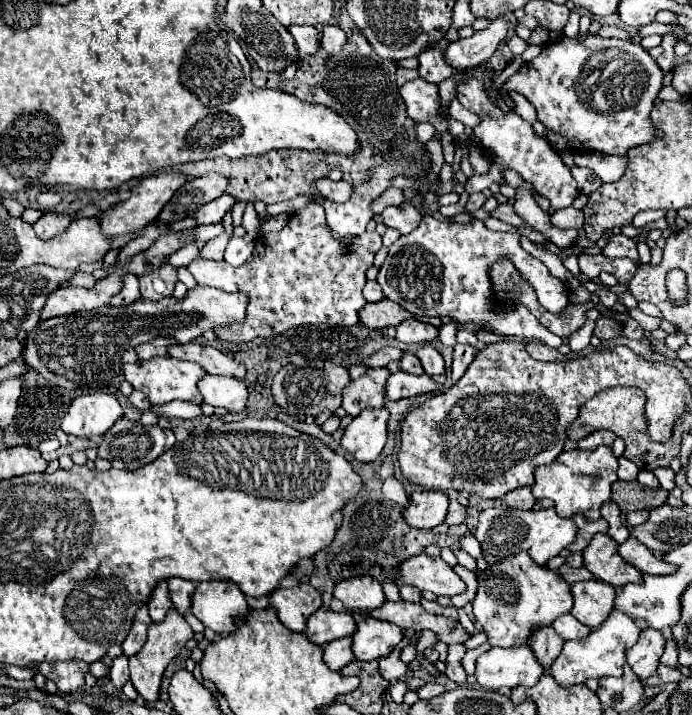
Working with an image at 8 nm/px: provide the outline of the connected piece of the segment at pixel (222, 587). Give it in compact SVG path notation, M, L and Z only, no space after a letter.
M209 580L197 584L191 596L191 612L205 628L227 636L245 624L247 618L245 594L233 582Z

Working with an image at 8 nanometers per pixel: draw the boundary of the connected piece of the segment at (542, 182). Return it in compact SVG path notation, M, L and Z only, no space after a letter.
M481 66L473 78L469 78L467 82L457 86L457 100L463 104L463 108L481 116L481 124L473 130L475 140L479 140L479 144L485 146L493 158L491 172L485 176L473 174L465 184L465 192L467 194L485 192L487 188L491 188L495 184L503 184L505 180L501 176L501 170L513 168L521 174L523 180L529 180L537 192L541 192L545 198L549 198L549 202L555 210L571 206L571 202L575 200L579 190L577 190L577 184L575 184L569 168L563 164L559 154L553 150L553 146L545 138L535 136L529 122L523 120L521 116L517 116L515 112L505 112L505 110L497 108L495 104L491 104L491 100L487 96L487 88L485 88L487 74L489 74L489 70Z

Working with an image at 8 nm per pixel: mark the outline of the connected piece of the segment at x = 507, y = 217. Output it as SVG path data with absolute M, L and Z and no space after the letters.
M499 204L493 212L489 212L493 218L497 218L497 220L501 220L501 222L505 222L505 224L511 224L511 226L515 226L515 228L521 228L521 226L525 226L525 228L529 228L515 212L513 212L513 206L511 204Z

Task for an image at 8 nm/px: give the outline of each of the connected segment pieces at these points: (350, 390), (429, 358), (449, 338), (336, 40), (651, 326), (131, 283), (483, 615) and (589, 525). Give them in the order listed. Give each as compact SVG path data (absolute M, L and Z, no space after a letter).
M371 368L363 378L351 380L351 386L343 390L343 408L333 414L343 418L345 412L349 416L357 416L361 410L375 410L385 406L385 382L389 378L387 368Z
M423 344L417 350L417 358L421 360L421 366L425 370L425 374L435 376L435 374L445 374L445 364L443 364L443 356L431 346L431 344Z
M449 322L449 324L439 326L439 336L437 336L437 340L439 340L443 346L455 346L455 334L457 334L457 324L455 324L455 322Z
M327 24L321 32L321 48L327 52L327 56L335 56L343 46L345 46L343 30L335 24Z
M631 308L631 310L629 310L629 316L631 316L631 318L635 318L635 320L641 324L641 328L643 328L643 330L657 330L657 328L659 328L659 324L661 324L661 320L659 320L659 318L651 318L651 316L643 314L639 308Z
M127 274L123 290L121 290L119 294L115 294L109 304L111 304L111 306L127 306L127 304L133 304L133 302L139 300L139 298L141 298L141 294L139 294L139 280L137 280L135 276Z
M515 554L511 558L501 560L501 564L489 566L487 574L479 576L477 596L471 600L471 606L473 606L475 620L481 624L483 632L489 638L489 644L507 648L507 646L525 644L537 628L551 626L555 618L559 618L561 614L567 614L573 606L573 598L571 598L571 592L569 592L569 584L563 578L559 578L555 572L551 572L547 568L537 566L527 554Z
M575 514L573 516L575 524L577 524L577 534L575 534L575 540L567 546L571 552L581 552L587 542L591 540L591 534L597 534L597 532L607 532L607 520L599 518L599 520L589 520L581 514Z

